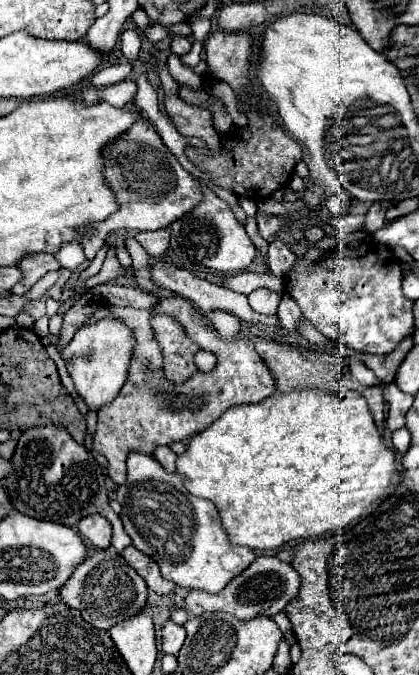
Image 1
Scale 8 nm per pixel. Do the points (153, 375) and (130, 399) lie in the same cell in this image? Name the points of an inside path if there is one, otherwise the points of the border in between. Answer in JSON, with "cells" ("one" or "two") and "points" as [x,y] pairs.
{"cells":"one","points":[[144,389]]}

